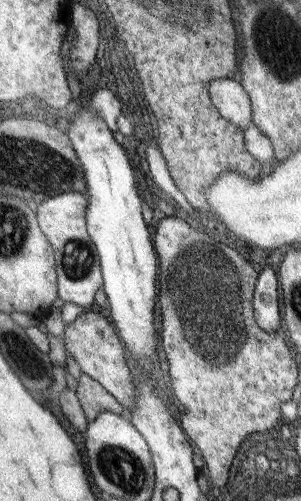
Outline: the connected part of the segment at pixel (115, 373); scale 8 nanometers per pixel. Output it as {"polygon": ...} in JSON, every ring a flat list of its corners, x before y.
{"polygon":[[87,310,74,322,65,325,64,344,68,354,76,360,82,373,98,382,126,410,136,405,135,386,130,368,124,357,124,350,112,322,100,310]]}

